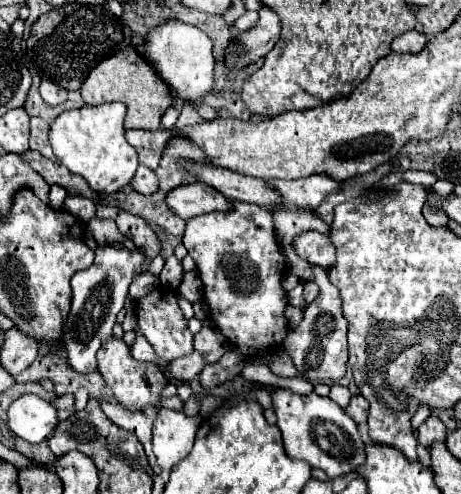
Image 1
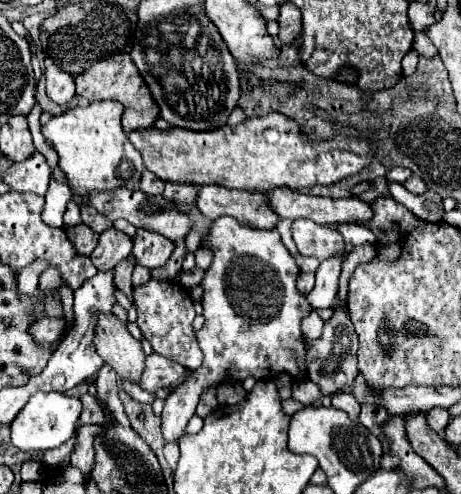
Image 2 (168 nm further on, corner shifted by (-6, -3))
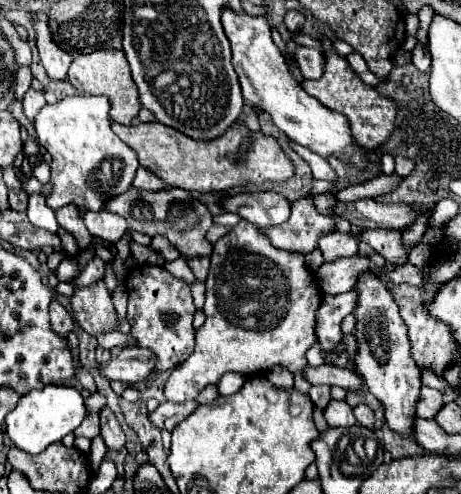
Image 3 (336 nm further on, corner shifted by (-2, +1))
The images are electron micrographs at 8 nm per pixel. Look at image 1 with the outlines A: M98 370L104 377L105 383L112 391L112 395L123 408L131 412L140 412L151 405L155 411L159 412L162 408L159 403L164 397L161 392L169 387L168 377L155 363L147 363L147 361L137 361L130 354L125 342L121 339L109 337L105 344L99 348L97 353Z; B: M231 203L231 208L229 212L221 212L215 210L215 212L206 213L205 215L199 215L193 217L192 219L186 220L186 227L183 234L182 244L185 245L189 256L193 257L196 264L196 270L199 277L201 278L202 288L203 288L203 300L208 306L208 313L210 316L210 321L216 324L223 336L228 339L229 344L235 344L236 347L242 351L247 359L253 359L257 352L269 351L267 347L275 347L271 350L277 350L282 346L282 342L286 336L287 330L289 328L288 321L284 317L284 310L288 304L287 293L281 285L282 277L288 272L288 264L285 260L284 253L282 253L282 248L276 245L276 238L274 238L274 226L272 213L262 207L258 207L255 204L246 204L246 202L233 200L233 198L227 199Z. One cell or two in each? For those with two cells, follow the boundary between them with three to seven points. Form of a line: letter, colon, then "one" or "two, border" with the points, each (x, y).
A: one
B: one

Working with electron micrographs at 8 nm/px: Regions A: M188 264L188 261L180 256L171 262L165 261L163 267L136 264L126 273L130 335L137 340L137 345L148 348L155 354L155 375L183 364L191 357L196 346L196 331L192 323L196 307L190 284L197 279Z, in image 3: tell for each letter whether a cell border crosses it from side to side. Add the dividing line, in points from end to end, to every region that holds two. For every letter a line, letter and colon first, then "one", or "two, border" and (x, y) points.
A: two, border (163, 267), (176, 277), (189, 284)

